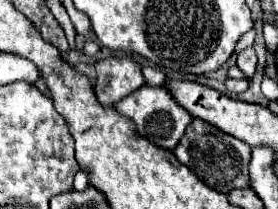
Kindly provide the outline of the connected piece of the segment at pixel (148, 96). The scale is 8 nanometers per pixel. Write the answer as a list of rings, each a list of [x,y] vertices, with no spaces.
[[[142,85],[138,91],[130,93],[122,101],[118,101],[114,107],[118,113],[126,115],[128,119],[132,119],[136,123],[136,129],[142,137],[146,137],[148,141],[152,141],[154,145],[160,145],[164,149],[174,149],[178,145],[180,137],[184,135],[186,127],[192,123],[192,115],[176,103],[176,99],[166,91],[166,87]]]

